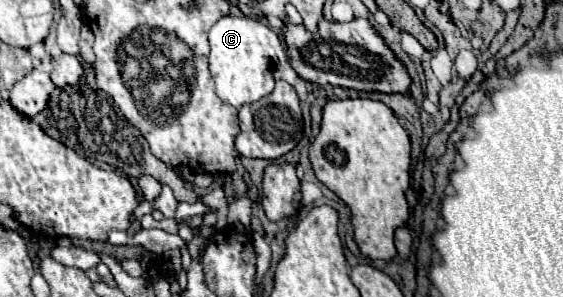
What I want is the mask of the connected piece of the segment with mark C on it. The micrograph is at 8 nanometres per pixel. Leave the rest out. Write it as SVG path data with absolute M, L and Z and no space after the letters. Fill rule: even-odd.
M221 17L209 31L209 43L209 71L213 75L217 95L233 107L241 107L269 95L275 81L281 79L281 73L287 67L287 55L277 33L251 17Z

